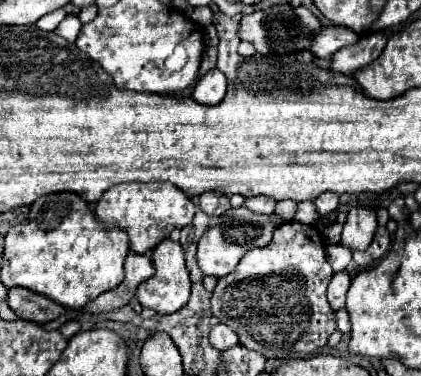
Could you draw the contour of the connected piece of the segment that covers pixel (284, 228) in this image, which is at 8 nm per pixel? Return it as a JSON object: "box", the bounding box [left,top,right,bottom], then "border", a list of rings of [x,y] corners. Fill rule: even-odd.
{"box":[212,222,336,358],"border":[[[286,222],[276,232],[268,246],[254,248],[244,254],[240,264],[218,284],[212,292],[212,314],[226,326],[230,326],[246,348],[262,352],[266,358],[288,358],[290,352],[310,354],[322,348],[330,334],[336,330],[334,310],[326,300],[326,286],[334,270],[324,256],[322,236],[302,222]]]}

